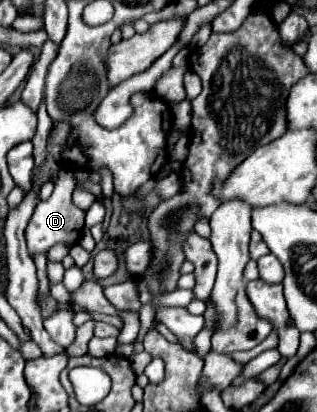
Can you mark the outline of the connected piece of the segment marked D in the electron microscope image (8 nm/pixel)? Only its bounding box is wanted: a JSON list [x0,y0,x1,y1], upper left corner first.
[25,170,85,258]

